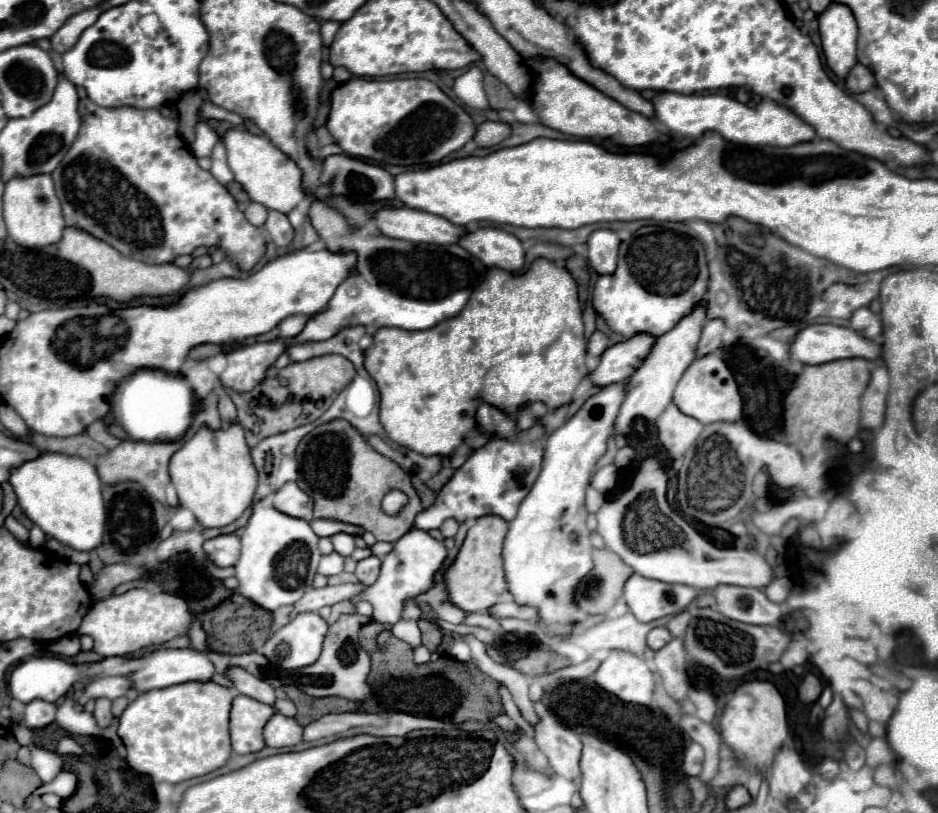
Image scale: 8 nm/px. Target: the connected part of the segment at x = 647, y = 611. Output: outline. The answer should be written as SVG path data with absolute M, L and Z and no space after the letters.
M632 574L624 586L624 600L640 622L682 612L696 598L696 590L684 584L666 584Z

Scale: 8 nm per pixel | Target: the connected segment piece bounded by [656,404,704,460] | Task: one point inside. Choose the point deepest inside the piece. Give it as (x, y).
(676, 432)

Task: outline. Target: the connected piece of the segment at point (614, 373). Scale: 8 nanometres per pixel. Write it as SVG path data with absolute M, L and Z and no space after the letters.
M636 334L634 338L628 338L624 342L618 342L610 346L598 364L598 368L590 374L590 380L596 386L610 386L610 384L622 384L626 382L634 370L642 364L642 358L650 354L654 348L656 338L650 338L650 334Z

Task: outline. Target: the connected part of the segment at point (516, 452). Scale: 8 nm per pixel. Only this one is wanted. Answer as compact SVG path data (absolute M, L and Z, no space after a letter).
M482 404L478 408L476 422L482 430L494 432L494 438L486 446L478 448L474 456L470 456L468 462L460 470L454 472L452 480L438 492L434 506L430 506L428 510L416 516L414 528L430 532L434 528L440 528L440 524L446 518L464 522L468 518L480 518L486 514L496 514L504 520L512 520L518 512L520 502L526 498L526 494L534 486L540 474L542 454L544 454L542 424L536 422L530 430L520 432L512 416L506 416L498 408L492 408L488 404Z

